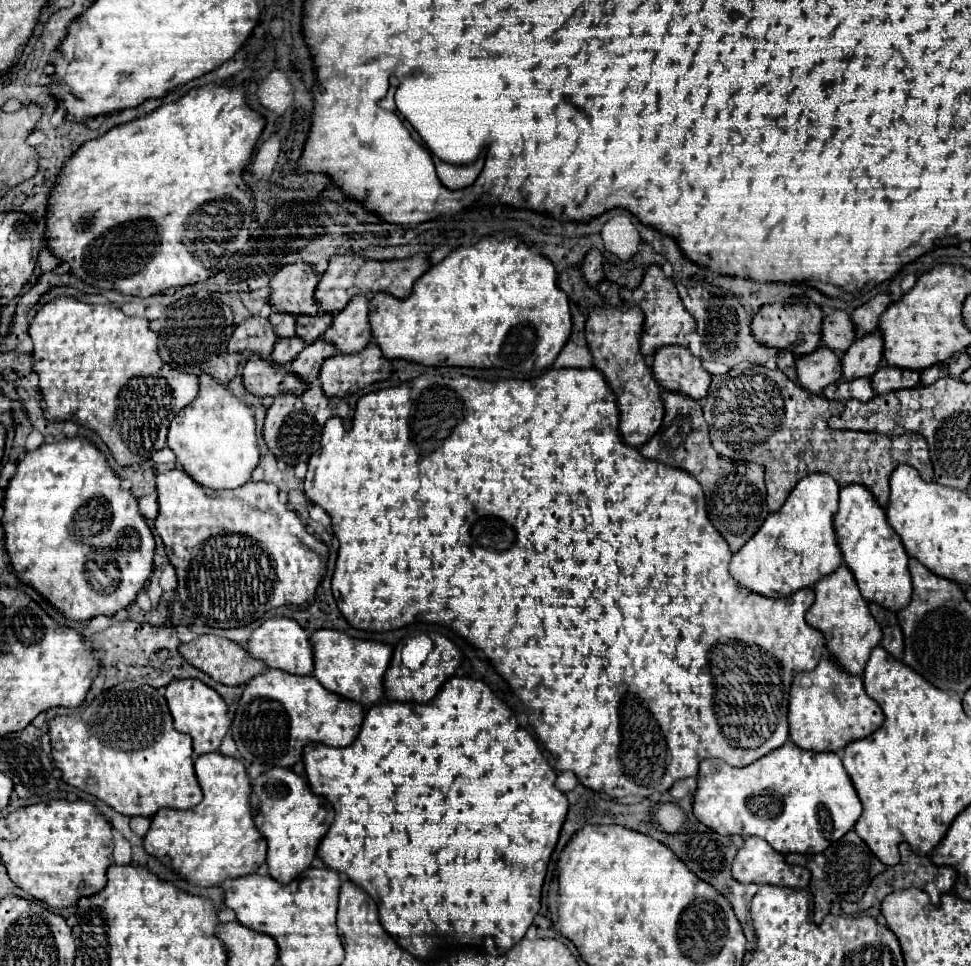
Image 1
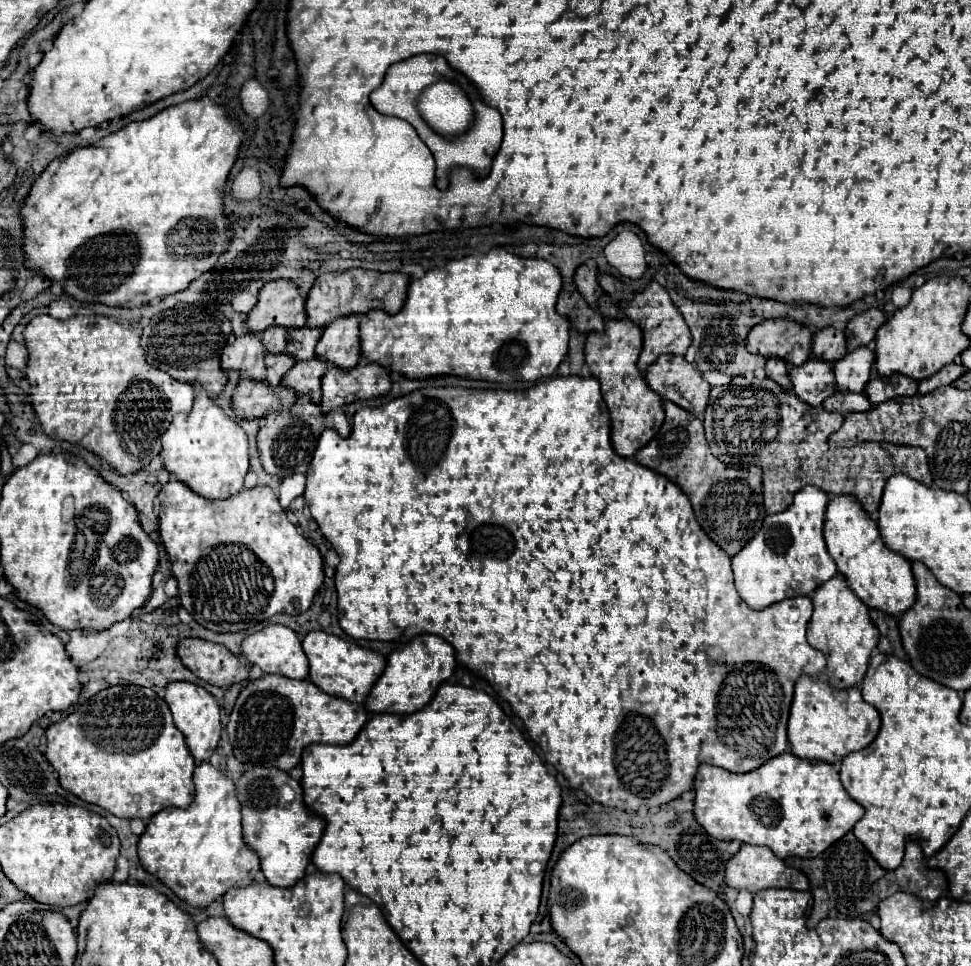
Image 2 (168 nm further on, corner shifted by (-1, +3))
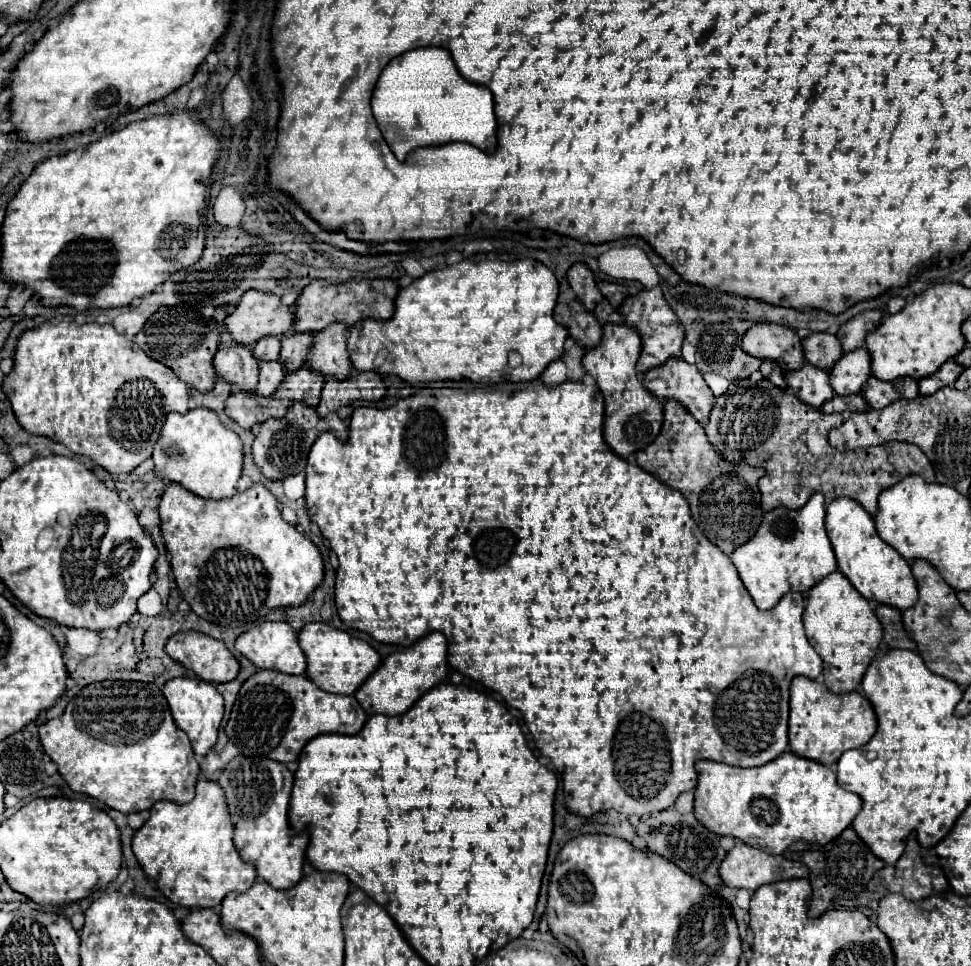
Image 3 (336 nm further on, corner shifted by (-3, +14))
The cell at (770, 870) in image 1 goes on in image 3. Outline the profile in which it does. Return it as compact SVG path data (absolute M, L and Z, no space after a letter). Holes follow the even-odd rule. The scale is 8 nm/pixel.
M736 840L736 846L726 854L720 866L720 876L732 888L756 890L764 884L798 876L798 872L792 870L794 866L796 862L784 856L774 856Z

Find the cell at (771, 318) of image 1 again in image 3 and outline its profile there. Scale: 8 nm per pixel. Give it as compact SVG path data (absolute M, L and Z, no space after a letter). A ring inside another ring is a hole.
M772 322L750 326L744 334L742 348L750 356L778 362L784 370L798 370L804 364L802 338L796 330L788 330L786 326L776 326Z

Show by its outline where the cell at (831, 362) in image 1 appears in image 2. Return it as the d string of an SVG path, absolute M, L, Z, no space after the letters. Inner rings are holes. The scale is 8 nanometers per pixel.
M810 359L806 365L792 367L790 379L794 385L794 393L798 399L808 403L810 407L822 405L822 401L836 393L832 365L826 361Z

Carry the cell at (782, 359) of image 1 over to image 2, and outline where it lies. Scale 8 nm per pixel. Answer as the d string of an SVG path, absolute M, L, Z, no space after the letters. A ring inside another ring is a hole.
M768 359L766 361L766 375L776 381L784 391L790 391L790 377L788 377L788 365L778 359Z

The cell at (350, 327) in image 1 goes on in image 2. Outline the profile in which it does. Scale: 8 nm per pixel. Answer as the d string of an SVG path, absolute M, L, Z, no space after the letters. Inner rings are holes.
M340 317L332 321L318 345L316 345L316 357L328 361L330 365L338 369L352 369L360 363L360 329L358 329L358 317Z

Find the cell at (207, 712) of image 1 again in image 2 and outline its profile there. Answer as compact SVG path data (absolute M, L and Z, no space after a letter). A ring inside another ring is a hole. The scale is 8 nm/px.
M176 681L174 685L166 687L166 703L172 711L174 717L174 725L178 727L178 731L182 731L186 745L192 753L192 757L198 763L204 763L210 759L210 755L216 751L216 745L220 741L220 733L222 733L222 719L220 719L220 707L216 703L216 699L198 685L190 685L186 681Z

